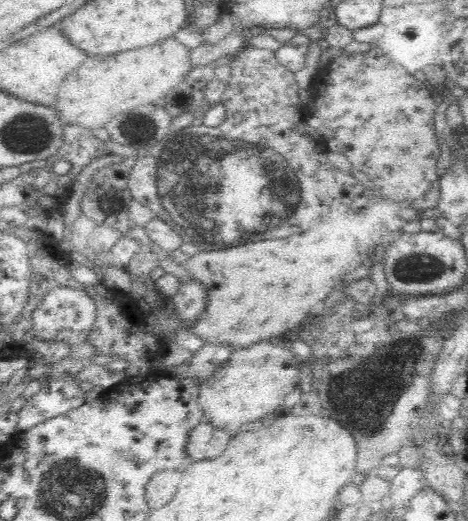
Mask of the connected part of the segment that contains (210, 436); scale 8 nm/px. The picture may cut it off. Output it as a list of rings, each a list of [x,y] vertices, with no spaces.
[[[200,423],[191,432],[186,444],[186,453],[192,463],[218,457],[234,433],[218,429],[212,424]]]

